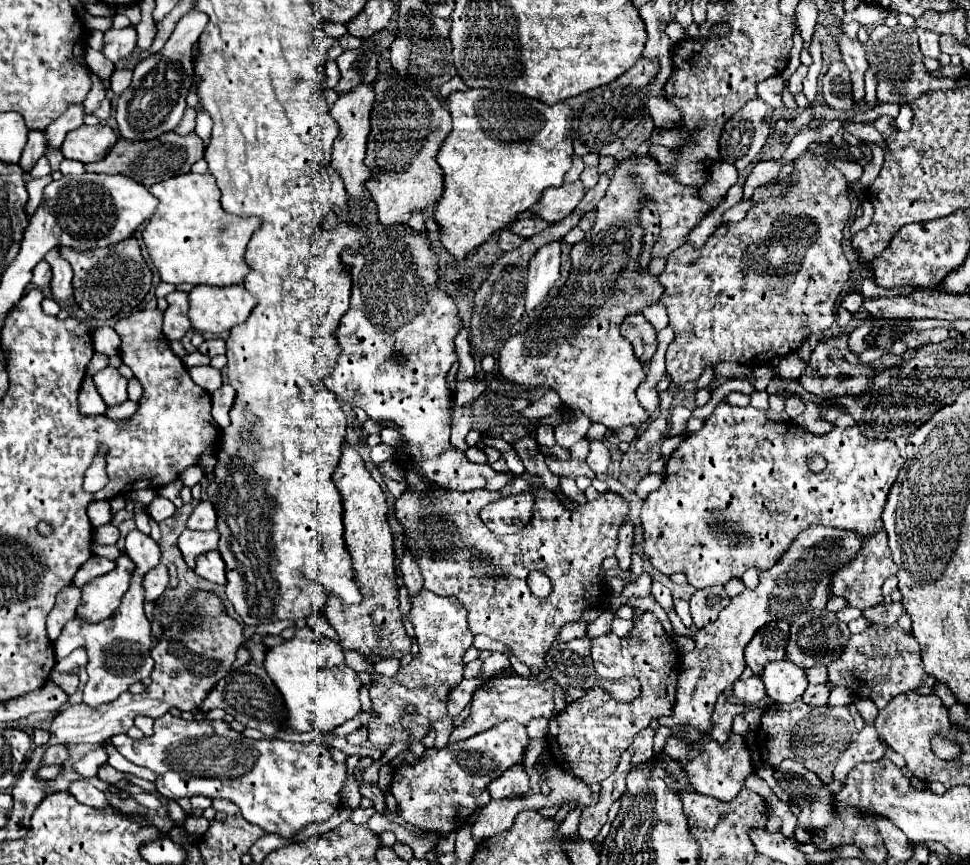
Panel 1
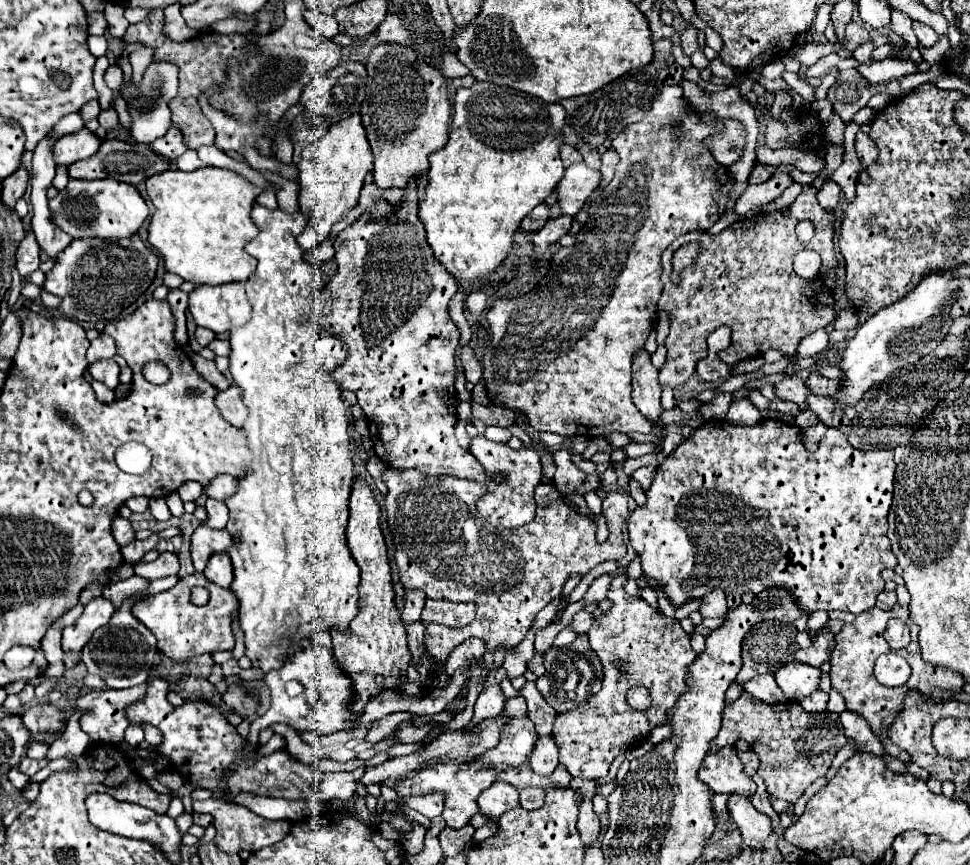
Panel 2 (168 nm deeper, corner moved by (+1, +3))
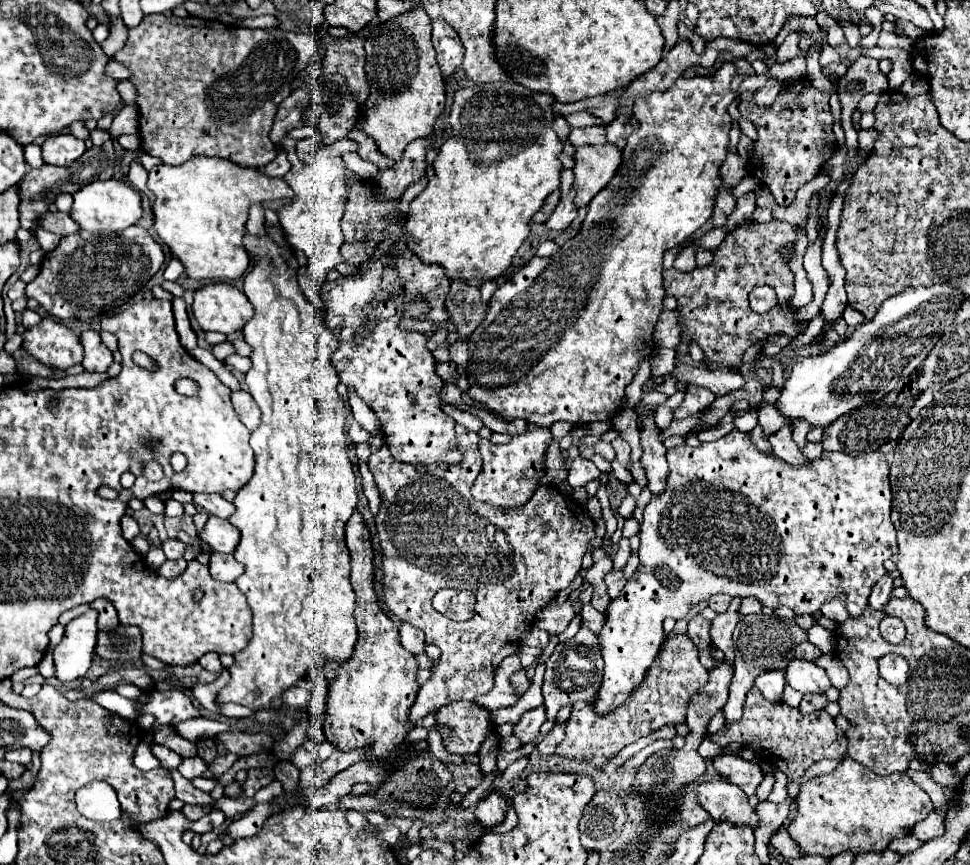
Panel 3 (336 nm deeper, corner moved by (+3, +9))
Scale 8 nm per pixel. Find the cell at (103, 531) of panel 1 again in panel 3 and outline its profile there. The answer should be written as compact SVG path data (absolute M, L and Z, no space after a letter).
M123 516L121 518L121 530L123 530L123 536L127 540L131 540L131 538L135 538L139 534L139 524L131 516Z

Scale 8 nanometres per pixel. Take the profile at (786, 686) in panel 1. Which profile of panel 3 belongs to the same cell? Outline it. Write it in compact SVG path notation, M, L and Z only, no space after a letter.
M791 660L785 672L787 684L801 694L823 694L831 682L823 668L819 668L815 662L807 660Z

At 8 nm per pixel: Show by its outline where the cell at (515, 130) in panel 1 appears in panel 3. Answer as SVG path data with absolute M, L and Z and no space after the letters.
M515 82L459 88L453 94L449 112L453 132L437 148L433 160L435 176L427 182L425 190L411 200L411 216L405 224L407 234L419 240L413 252L423 264L441 264L451 280L461 280L469 286L481 286L507 270L517 248L529 236L531 214L541 208L553 190L559 190L559 154L563 146L553 130L553 102L555 98L551 98L551 94L533 92Z

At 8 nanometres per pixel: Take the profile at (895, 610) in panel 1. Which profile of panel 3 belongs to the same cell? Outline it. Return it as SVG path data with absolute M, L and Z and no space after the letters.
M885 574L885 576L873 586L873 592L871 592L871 596L869 596L871 608L883 612L883 606L889 602L891 592L893 592L893 578L891 578L889 574Z

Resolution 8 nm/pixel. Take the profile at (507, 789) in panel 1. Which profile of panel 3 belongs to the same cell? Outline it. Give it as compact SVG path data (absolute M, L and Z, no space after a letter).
M489 792L475 808L475 818L483 822L485 828L491 828L503 822L507 812L507 800L499 792Z

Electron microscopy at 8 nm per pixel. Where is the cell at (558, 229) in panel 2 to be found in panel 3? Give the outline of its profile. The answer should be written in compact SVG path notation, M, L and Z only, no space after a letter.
M571 192L569 196L565 196L565 198L559 200L559 206L553 210L551 218L545 222L545 226L549 230L563 232L573 222L573 218L577 216L577 208L573 204L573 198L575 198L575 192Z

